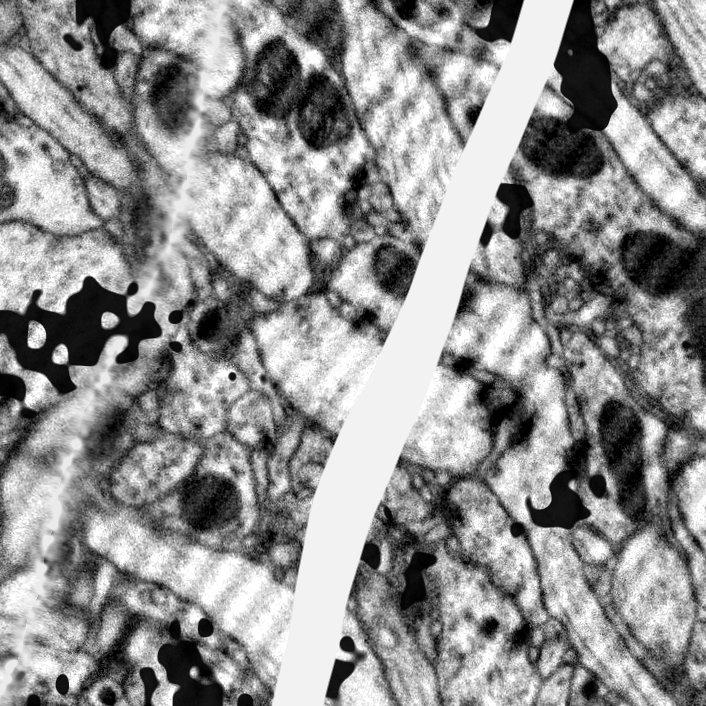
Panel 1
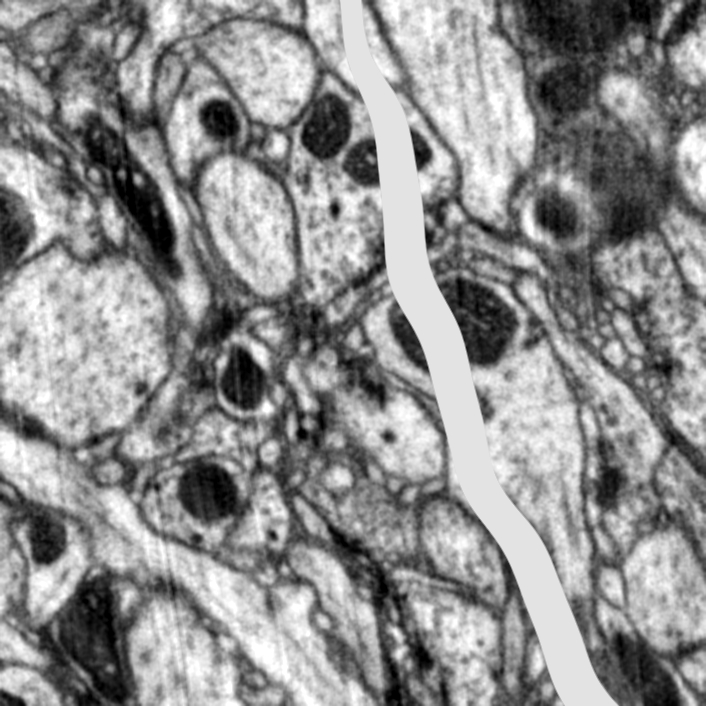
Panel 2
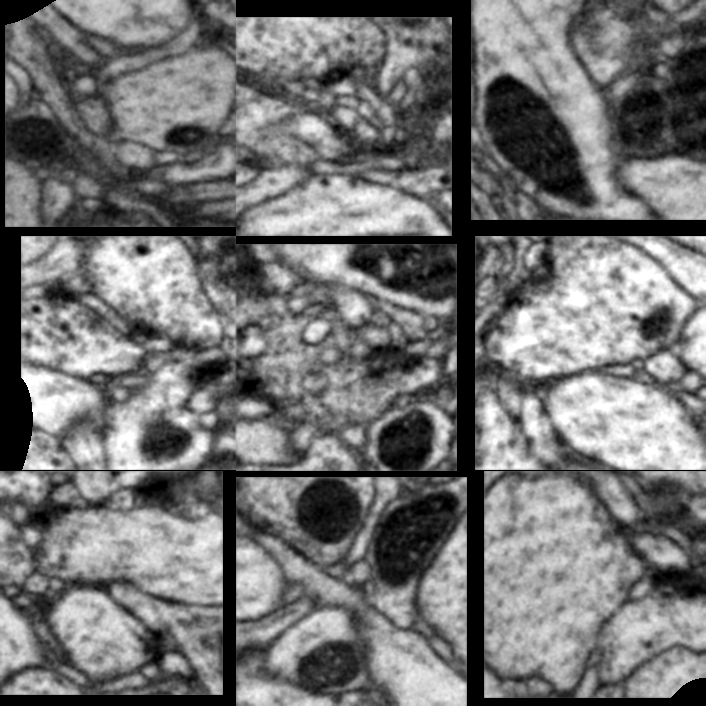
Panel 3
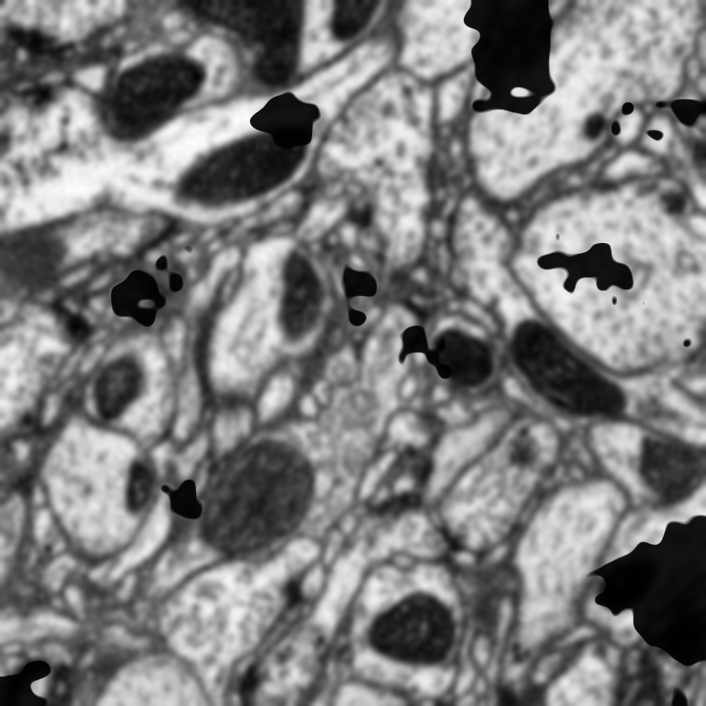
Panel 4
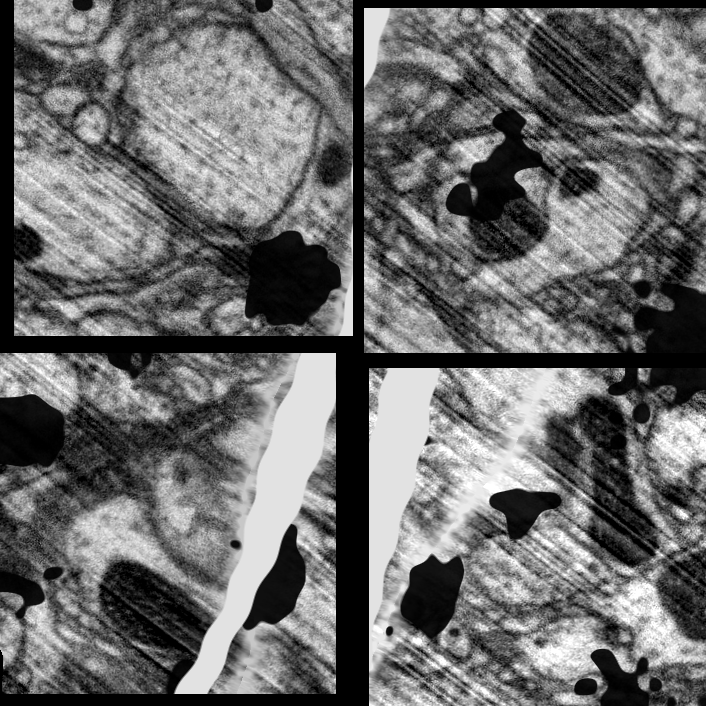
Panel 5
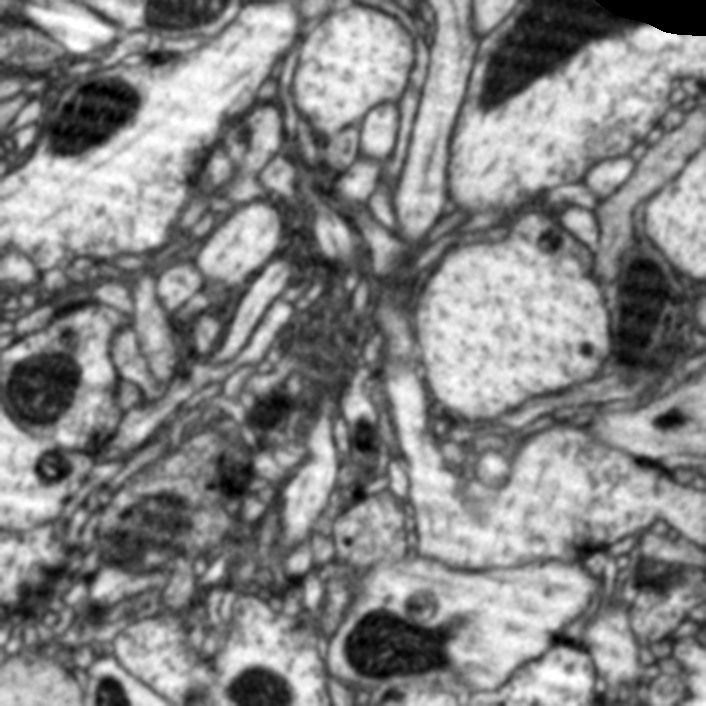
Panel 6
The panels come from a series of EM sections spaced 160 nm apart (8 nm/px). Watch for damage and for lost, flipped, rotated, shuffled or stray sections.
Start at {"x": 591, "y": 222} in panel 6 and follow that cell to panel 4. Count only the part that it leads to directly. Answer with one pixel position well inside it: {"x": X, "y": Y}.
{"x": 627, "y": 129}

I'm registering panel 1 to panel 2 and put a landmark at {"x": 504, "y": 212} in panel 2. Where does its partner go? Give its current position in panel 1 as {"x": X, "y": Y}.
{"x": 432, "y": 177}

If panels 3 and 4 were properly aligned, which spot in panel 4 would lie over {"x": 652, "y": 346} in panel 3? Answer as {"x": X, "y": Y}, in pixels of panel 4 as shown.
{"x": 441, "y": 108}

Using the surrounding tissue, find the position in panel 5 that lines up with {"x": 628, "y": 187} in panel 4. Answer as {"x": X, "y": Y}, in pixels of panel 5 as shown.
{"x": 144, "y": 117}

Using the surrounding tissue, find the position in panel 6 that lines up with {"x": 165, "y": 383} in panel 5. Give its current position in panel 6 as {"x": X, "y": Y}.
{"x": 302, "y": 212}

